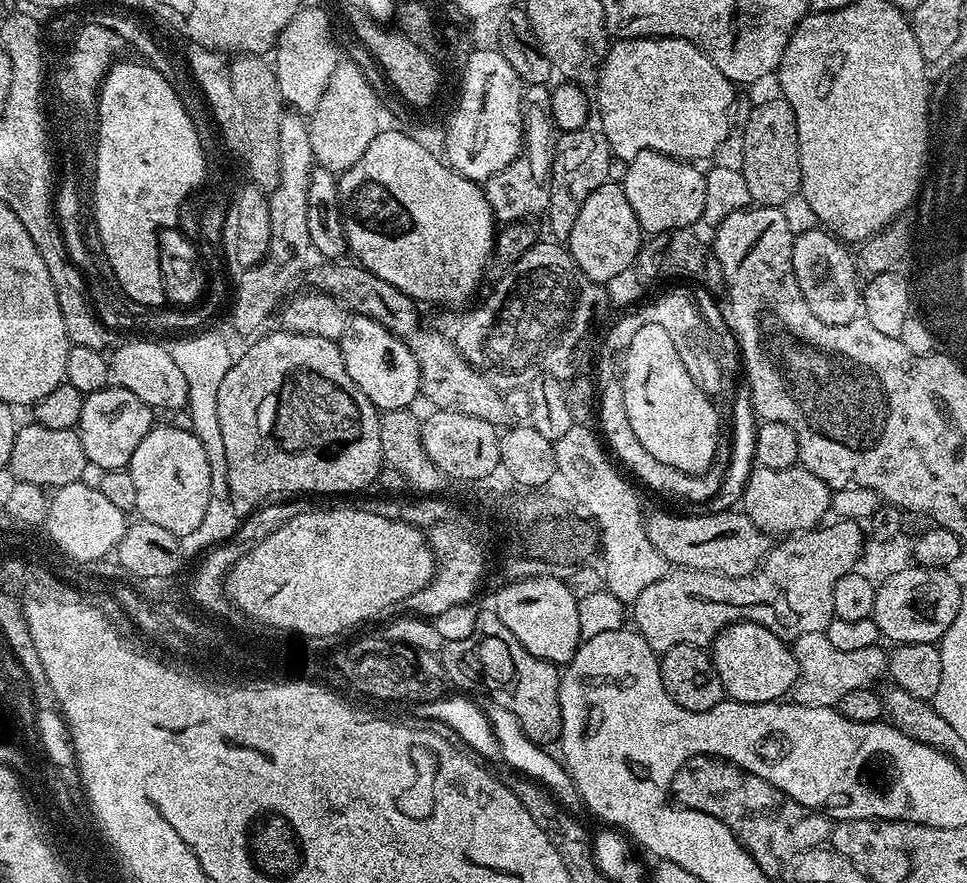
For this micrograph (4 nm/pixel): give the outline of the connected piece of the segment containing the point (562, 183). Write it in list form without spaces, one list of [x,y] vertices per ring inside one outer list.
[[[595,127],[579,128],[573,132],[560,132],[556,138],[556,146],[552,154],[552,171],[548,177],[550,198],[548,199],[548,228],[555,239],[567,241],[570,230],[574,230],[574,222],[578,218],[578,210],[582,210],[582,202],[598,190],[598,186],[609,183],[608,171],[614,161],[610,142],[606,142],[604,133]]]

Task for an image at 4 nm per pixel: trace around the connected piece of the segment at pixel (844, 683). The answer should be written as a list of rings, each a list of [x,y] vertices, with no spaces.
[[[824,631],[802,634],[790,644],[798,674],[790,693],[791,703],[811,708],[836,708],[850,690],[875,685],[875,680],[888,671],[888,652],[880,646],[866,646],[866,650],[838,650],[826,638]]]

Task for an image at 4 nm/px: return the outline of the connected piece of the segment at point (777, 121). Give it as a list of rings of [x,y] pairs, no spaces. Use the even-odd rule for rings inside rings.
[[[782,98],[764,100],[744,120],[741,172],[757,205],[778,208],[797,196],[802,178],[798,154],[798,122],[794,110]]]

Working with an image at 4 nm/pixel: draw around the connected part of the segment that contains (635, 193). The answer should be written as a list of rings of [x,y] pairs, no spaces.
[[[643,152],[638,158],[627,161],[622,187],[634,218],[638,218],[644,234],[669,232],[679,228],[691,229],[692,223],[703,217],[706,205],[706,176],[695,163],[676,160],[661,152]]]

